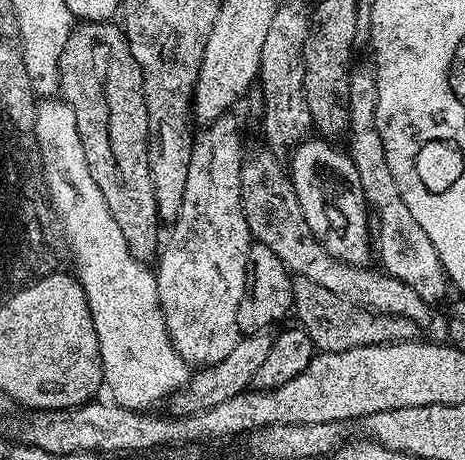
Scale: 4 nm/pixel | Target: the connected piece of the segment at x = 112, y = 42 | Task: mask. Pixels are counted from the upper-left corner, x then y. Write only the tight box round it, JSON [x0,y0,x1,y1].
[58,21,160,260]

